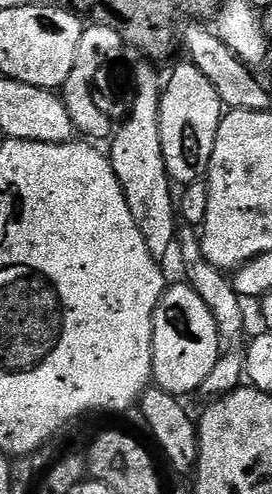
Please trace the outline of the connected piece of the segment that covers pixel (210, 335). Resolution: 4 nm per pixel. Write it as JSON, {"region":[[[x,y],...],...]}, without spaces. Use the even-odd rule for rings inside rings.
{"region":[[[186,282],[175,284],[164,291],[155,307],[153,322],[153,362],[151,375],[154,383],[174,396],[187,398],[190,392],[198,393],[205,378],[213,374],[221,355],[221,337],[217,322],[205,306],[197,290]]]}

